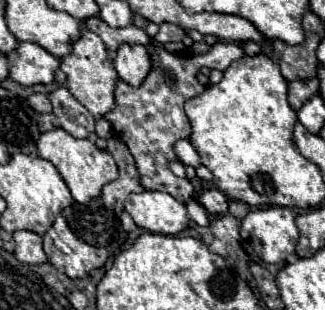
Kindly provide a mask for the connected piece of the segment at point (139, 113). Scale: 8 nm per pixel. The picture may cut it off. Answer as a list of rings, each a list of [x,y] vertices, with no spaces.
[[[218,41],[216,47],[210,49],[210,53],[194,57],[194,55],[176,55],[168,53],[162,45],[150,47],[150,61],[152,69],[144,83],[140,87],[130,87],[126,83],[118,83],[114,97],[116,107],[108,111],[104,117],[112,123],[114,133],[128,145],[130,153],[136,159],[142,185],[150,191],[164,191],[170,193],[174,199],[186,203],[192,197],[192,185],[188,179],[178,179],[170,169],[168,163],[176,159],[174,155],[174,143],[178,139],[190,137],[190,123],[184,113],[184,103],[204,91],[204,87],[198,83],[196,75],[202,65],[214,67],[218,71],[226,71],[232,61],[240,59],[244,55],[242,47],[234,43]]]

